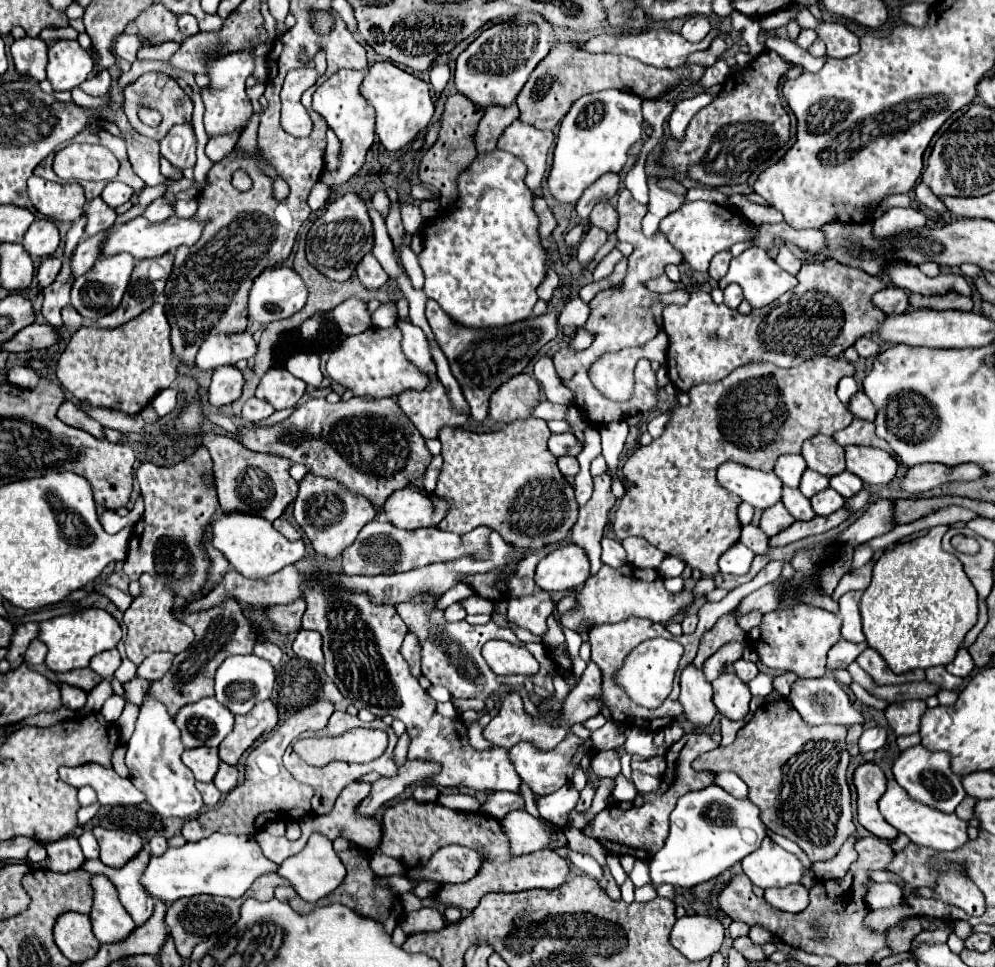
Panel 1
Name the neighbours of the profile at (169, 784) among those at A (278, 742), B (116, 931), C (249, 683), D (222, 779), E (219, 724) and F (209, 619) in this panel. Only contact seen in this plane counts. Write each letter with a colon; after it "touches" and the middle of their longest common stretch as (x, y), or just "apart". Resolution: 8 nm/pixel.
A: touches (196, 815)
B: apart
C: apart
D: apart
E: touches (179, 733)
F: touches (162, 703)

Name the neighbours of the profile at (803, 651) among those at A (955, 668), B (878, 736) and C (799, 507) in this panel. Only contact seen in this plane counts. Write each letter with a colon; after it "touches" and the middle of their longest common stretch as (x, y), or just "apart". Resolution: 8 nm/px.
A: apart
B: apart
C: apart

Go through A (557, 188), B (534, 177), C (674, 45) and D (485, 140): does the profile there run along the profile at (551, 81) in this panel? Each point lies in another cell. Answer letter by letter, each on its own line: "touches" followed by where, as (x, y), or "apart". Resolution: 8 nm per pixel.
A: touches (599, 91)
B: touches (534, 125)
C: touches (645, 63)
D: touches (518, 109)

